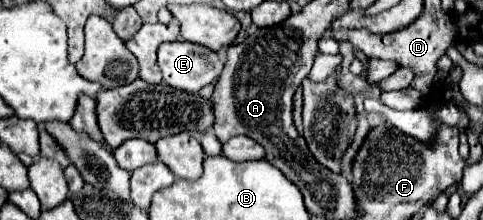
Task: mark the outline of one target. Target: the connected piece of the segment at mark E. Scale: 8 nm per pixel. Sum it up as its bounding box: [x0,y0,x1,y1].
[159,40,223,94]

